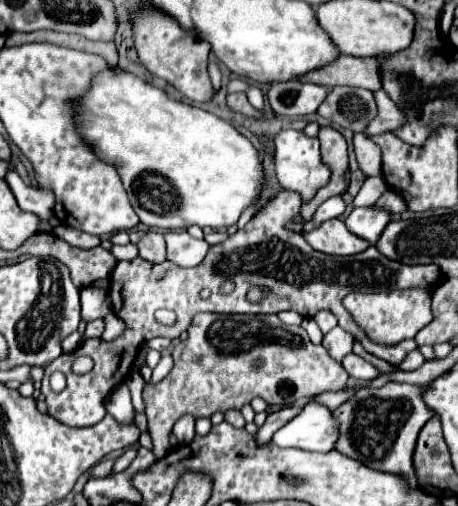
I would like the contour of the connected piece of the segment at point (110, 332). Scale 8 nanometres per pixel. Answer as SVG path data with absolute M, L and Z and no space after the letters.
M109 313L105 319L105 331L103 331L103 339L105 341L113 341L115 337L119 337L121 333L123 333L123 329L125 329L125 325L123 325L123 321L117 317L117 315L113 315L113 313Z

